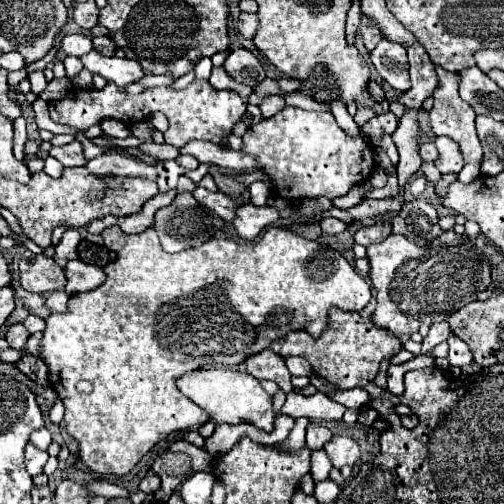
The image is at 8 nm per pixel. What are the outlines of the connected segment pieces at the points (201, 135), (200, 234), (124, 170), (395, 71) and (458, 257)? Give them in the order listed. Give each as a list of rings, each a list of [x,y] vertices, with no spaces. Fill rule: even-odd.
[[[195,79],[189,87],[177,91],[177,89],[171,89],[171,87],[153,87],[153,89],[147,89],[139,95],[127,95],[127,91],[123,87],[117,87],[115,83],[107,83],[103,89],[95,89],[95,87],[89,87],[89,89],[71,89],[69,95],[65,95],[63,99],[59,101],[53,101],[49,103],[49,115],[55,123],[61,123],[61,125],[69,125],[73,129],[79,129],[79,131],[87,131],[91,125],[97,125],[101,119],[117,119],[117,121],[123,121],[125,125],[131,125],[131,123],[139,123],[139,121],[145,121],[153,111],[161,111],[167,115],[169,119],[169,129],[165,131],[165,143],[167,145],[173,145],[173,147],[185,147],[189,141],[193,139],[203,139],[203,141],[211,141],[211,143],[219,143],[225,135],[231,133],[233,125],[243,117],[247,109],[247,99],[237,95],[235,91],[217,91],[211,87],[211,83],[207,79]]]
[[[179,193],[171,205],[167,207],[161,207],[157,213],[155,213],[155,229],[159,233],[159,241],[161,241],[161,247],[167,251],[167,253],[177,253],[177,251],[183,251],[183,249],[189,249],[189,247],[197,247],[201,243],[207,243],[209,239],[215,237],[215,233],[219,229],[225,227],[225,221],[221,217],[217,217],[215,213],[207,211],[203,205],[199,205],[193,197],[193,193]]]
[[[107,151],[99,157],[95,157],[93,161],[87,163],[87,169],[95,175],[99,175],[101,179],[105,179],[109,183],[109,187],[117,187],[121,185],[121,181],[125,177],[145,177],[155,181],[157,179],[157,171],[151,165],[145,163],[137,163],[135,159],[115,153],[115,151]]]
[[[381,39],[371,53],[371,63],[375,65],[377,73],[397,91],[409,91],[409,59],[407,49],[399,43]]]
[[[453,229],[443,231],[437,239],[433,239],[433,243],[429,243],[429,247],[417,247],[403,235],[391,233],[385,241],[367,247],[367,259],[371,265],[369,279],[375,287],[377,299],[377,309],[371,319],[377,327],[385,327],[397,335],[411,335],[421,323],[431,325],[437,321],[447,321],[453,311],[459,311],[465,303],[475,301],[491,283],[491,265],[485,253],[477,247],[477,241],[471,241],[467,235],[457,235]]]

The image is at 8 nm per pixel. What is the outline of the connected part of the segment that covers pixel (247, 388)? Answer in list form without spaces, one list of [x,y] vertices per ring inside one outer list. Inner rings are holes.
[[[213,367],[213,369],[197,369],[187,373],[185,377],[177,379],[177,389],[189,397],[193,403],[203,407],[203,411],[209,415],[211,421],[215,423],[253,423],[257,429],[271,431],[275,423],[275,413],[273,413],[273,401],[271,395],[265,393],[261,383],[251,377],[249,373],[239,373],[233,369],[225,367]]]

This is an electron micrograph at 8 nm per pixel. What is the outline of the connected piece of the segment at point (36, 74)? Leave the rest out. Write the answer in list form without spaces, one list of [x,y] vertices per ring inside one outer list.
[[[33,71],[33,73],[29,73],[29,81],[31,81],[31,85],[33,85],[33,93],[35,95],[39,95],[43,89],[45,89],[45,85],[47,85],[47,79],[45,79],[45,75],[43,75],[43,71]]]

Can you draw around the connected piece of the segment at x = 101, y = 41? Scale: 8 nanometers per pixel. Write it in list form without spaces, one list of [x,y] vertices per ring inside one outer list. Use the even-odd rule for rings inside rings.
[[[93,37],[93,45],[95,45],[95,51],[103,55],[109,55],[109,57],[115,55],[115,43],[109,37]]]

